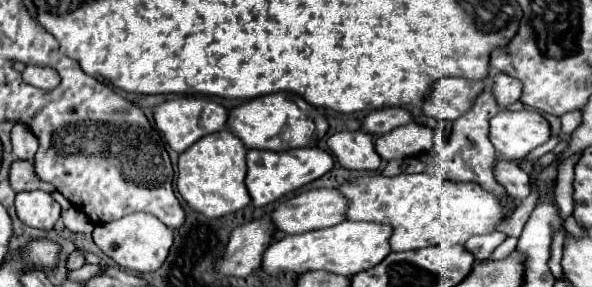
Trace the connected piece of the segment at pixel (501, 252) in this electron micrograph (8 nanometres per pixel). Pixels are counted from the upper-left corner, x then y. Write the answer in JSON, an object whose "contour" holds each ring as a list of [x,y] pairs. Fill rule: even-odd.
{"contour":[[[507,237],[506,240],[496,248],[490,259],[499,260],[508,256],[516,249],[517,242],[518,238]]]}

